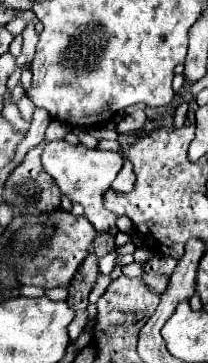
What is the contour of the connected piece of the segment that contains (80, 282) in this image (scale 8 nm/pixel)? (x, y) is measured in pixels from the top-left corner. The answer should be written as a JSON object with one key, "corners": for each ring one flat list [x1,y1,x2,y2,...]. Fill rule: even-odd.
{"corners":[[88,253,88,257,78,267,78,271,72,277,70,287,68,287,68,299,66,299,66,303,76,311,76,321,78,321,78,323,70,323,70,335,72,335,72,339,76,339,78,333,86,325,86,319,88,319,88,313,86,313,88,293,90,293,94,281,96,281,96,277,98,277,98,257,94,253]]}

